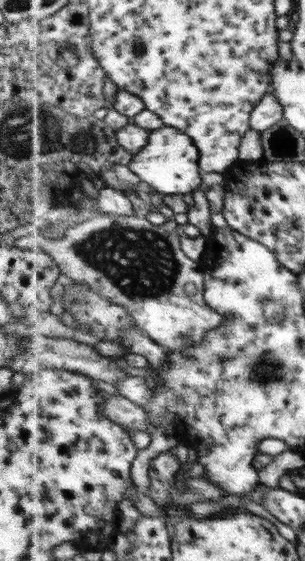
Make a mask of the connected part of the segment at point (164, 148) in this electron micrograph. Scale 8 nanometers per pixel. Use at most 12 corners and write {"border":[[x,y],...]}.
{"border":[[166,126],[128,166],[168,195],[204,183],[194,138]]}

